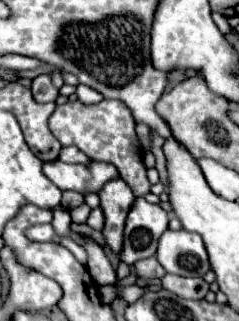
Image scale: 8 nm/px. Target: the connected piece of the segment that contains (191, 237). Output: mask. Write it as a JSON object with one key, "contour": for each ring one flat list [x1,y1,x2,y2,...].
{"contour":[[166,230,158,240,158,262,178,276,204,276,210,270,204,242,188,230]]}

